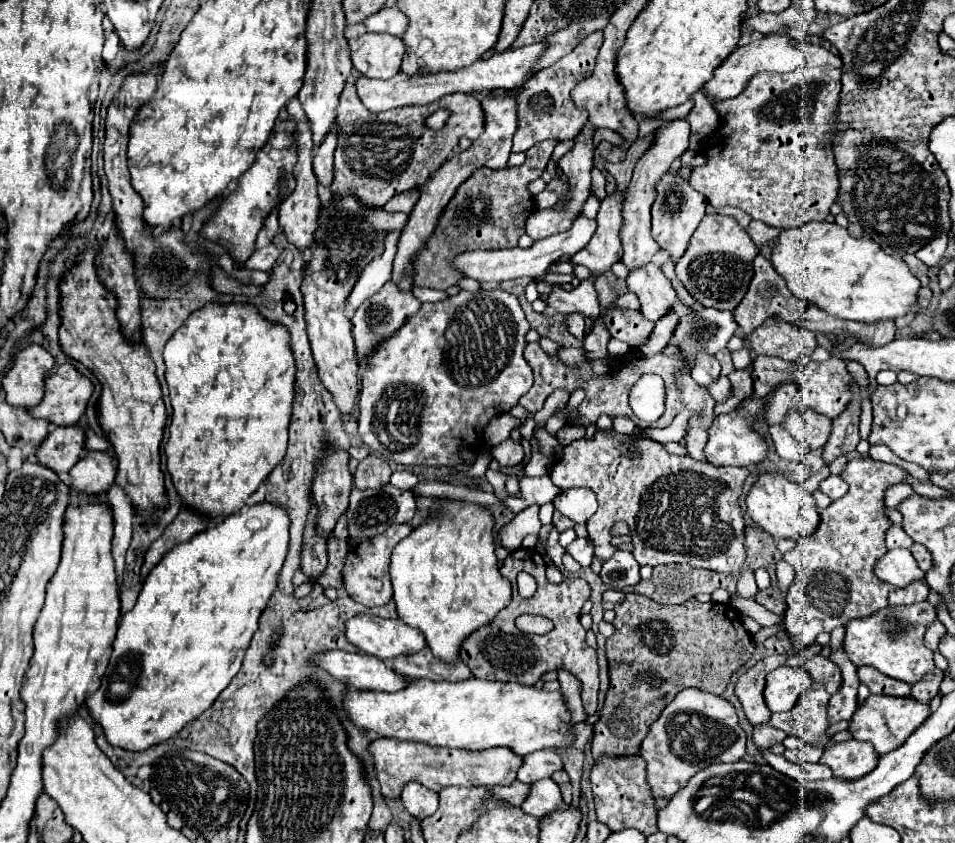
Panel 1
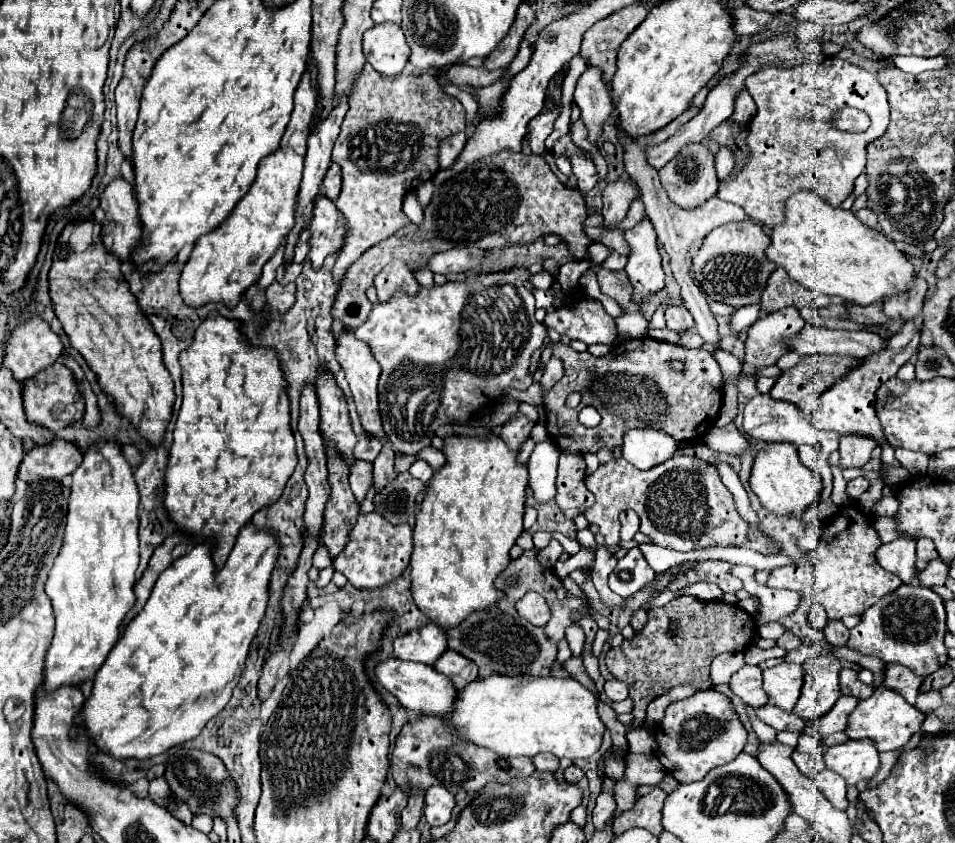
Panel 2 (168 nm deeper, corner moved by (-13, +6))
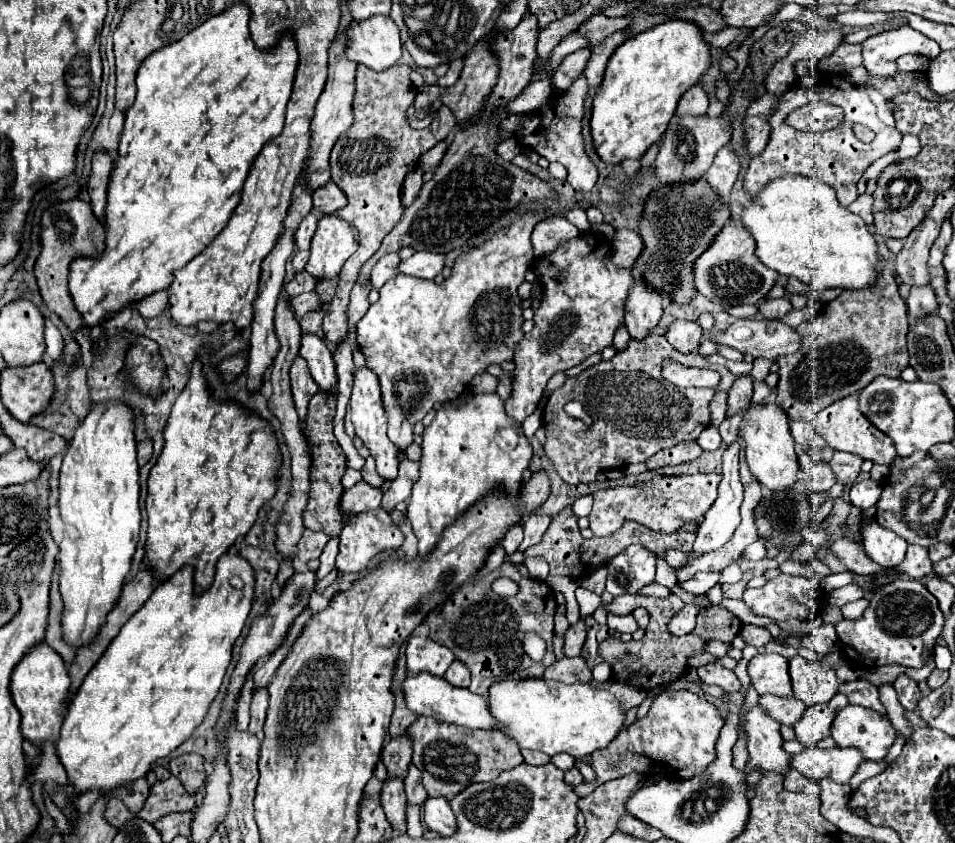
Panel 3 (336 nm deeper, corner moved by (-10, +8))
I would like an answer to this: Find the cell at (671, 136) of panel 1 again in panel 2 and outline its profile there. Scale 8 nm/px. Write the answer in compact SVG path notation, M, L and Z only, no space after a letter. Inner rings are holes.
M644 218L638 226L626 230L624 238L632 248L632 254L628 256L628 264L624 268L634 288L632 300L636 304L644 304L648 296L664 288L664 270L656 248L656 232L650 220Z

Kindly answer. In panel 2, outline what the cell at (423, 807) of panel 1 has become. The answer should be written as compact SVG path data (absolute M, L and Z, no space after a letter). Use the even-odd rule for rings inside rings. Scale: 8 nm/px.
M432 786L426 790L426 806L424 806L424 816L430 826L442 826L452 818L456 802L454 796L444 790L444 786Z

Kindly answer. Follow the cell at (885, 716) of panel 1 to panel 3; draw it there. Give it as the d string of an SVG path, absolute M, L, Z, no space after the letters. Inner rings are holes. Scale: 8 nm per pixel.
M849 704L833 720L831 736L841 748L859 748L865 760L881 760L897 740L897 730L887 714Z

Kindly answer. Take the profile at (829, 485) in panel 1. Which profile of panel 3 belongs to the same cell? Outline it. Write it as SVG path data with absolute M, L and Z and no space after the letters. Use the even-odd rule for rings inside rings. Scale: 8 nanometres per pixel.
M861 480L861 482L855 482L849 490L849 496L851 496L851 502L859 508L871 508L873 504L877 504L879 496L883 492L883 486L875 480Z

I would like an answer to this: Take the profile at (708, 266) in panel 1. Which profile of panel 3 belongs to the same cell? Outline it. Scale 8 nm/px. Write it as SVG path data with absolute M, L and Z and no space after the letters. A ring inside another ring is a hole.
M725 224L721 232L713 238L709 248L695 260L693 278L695 288L715 304L737 306L737 304L757 304L775 284L779 272L773 272L761 264L755 256L755 240L745 230L745 226Z

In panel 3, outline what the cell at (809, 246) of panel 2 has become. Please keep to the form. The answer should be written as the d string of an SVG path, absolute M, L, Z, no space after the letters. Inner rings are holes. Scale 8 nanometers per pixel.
M783 176L757 194L743 212L743 224L755 238L755 254L783 276L797 278L809 288L867 290L877 284L877 242L861 216L843 208L831 186L809 176Z

